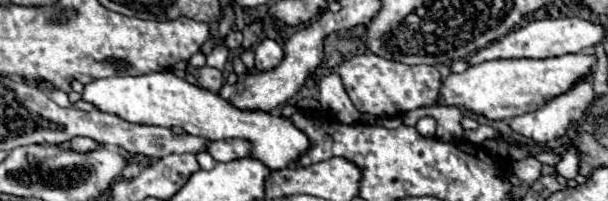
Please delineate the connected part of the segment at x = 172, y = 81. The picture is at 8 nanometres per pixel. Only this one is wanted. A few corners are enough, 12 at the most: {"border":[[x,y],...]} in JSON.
{"border":[[172,71],[96,79],[84,101],[130,123],[240,137],[268,169],[296,165],[306,133],[242,111]]}

